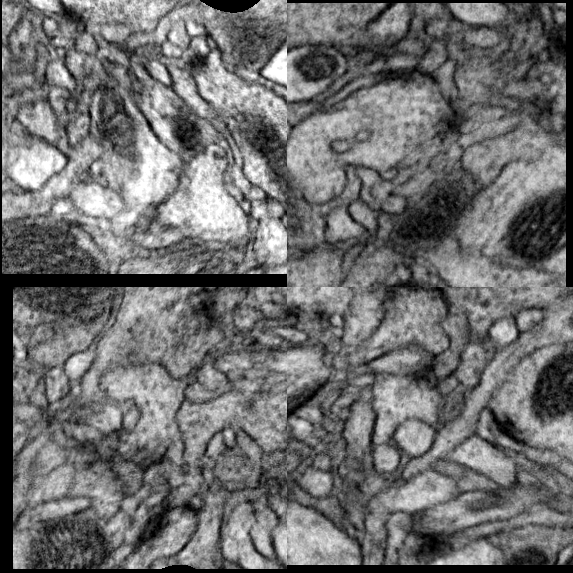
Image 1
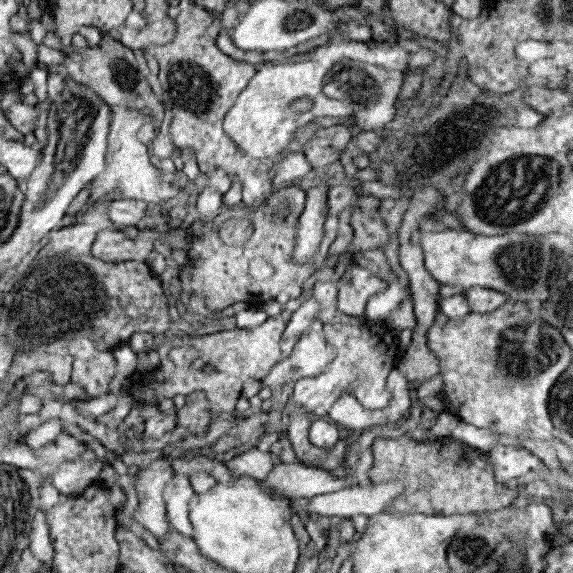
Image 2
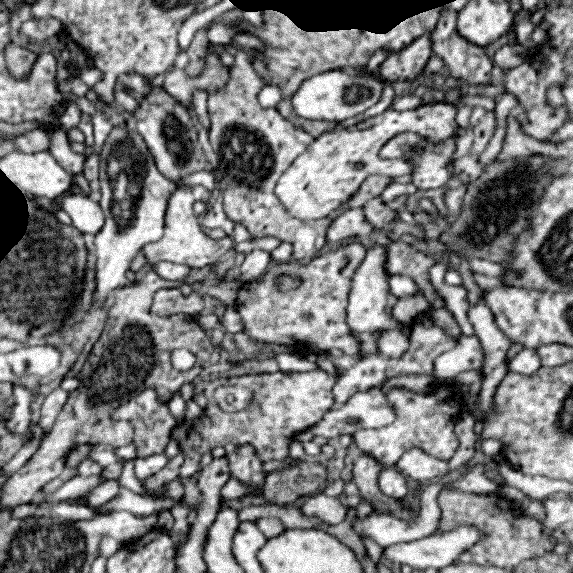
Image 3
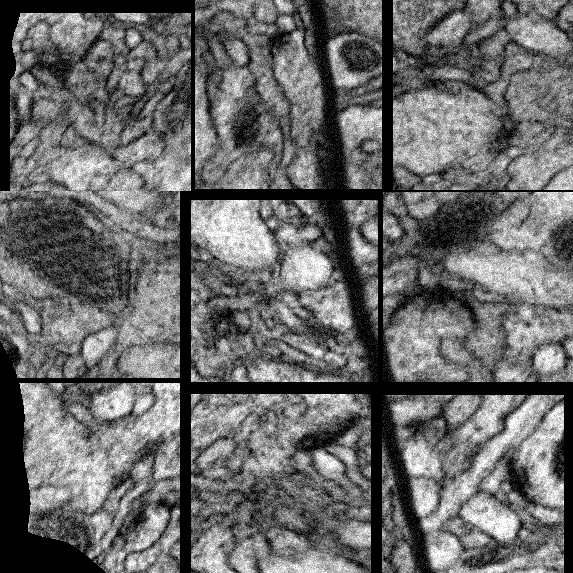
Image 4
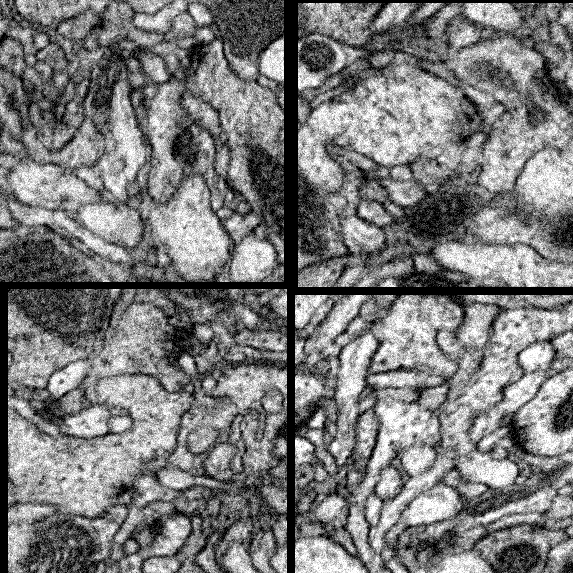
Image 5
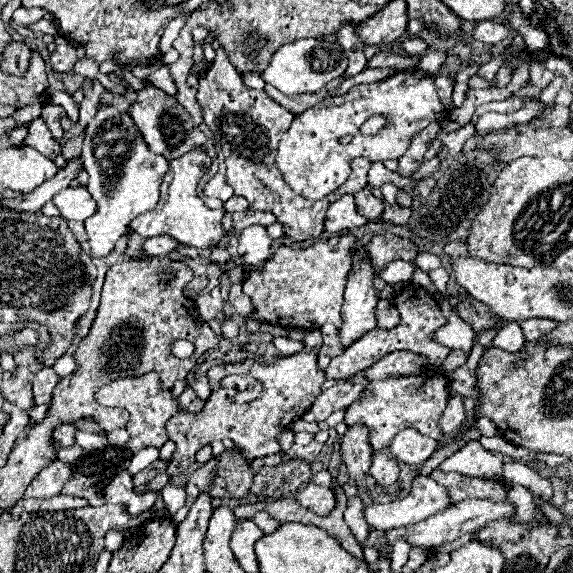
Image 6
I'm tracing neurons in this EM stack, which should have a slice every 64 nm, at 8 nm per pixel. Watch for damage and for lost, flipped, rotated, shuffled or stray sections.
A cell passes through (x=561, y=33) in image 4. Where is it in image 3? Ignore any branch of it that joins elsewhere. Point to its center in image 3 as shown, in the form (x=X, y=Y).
(x=477, y=20)

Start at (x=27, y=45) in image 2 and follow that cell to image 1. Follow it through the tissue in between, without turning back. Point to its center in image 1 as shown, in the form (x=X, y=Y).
(x=58, y=98)

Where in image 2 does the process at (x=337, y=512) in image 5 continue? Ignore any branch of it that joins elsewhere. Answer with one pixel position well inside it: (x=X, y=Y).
(x=258, y=465)

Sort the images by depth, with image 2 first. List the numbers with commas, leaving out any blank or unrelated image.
2, 3, 6, 1, 4, 5

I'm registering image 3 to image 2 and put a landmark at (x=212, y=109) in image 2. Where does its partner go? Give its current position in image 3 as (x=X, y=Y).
(x=265, y=175)

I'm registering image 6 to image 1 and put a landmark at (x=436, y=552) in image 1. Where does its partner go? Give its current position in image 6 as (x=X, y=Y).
(x=436, y=562)

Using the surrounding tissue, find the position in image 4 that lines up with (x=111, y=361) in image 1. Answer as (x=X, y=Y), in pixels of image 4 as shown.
(x=131, y=343)

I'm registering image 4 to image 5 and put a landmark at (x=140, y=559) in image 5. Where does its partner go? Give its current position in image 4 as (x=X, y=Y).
(x=124, y=554)

